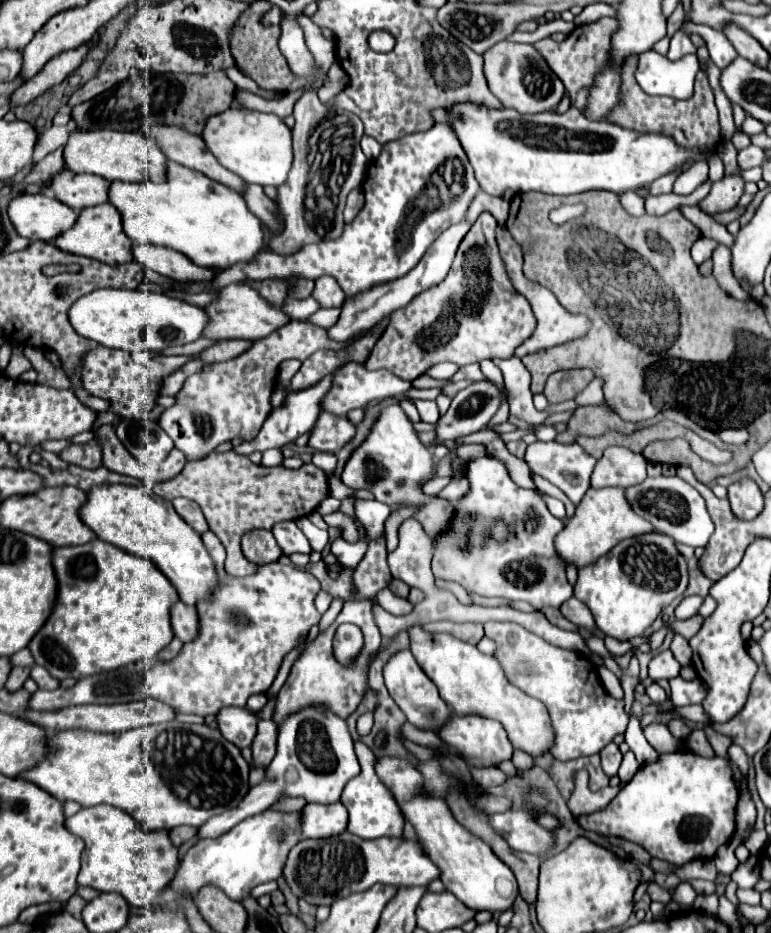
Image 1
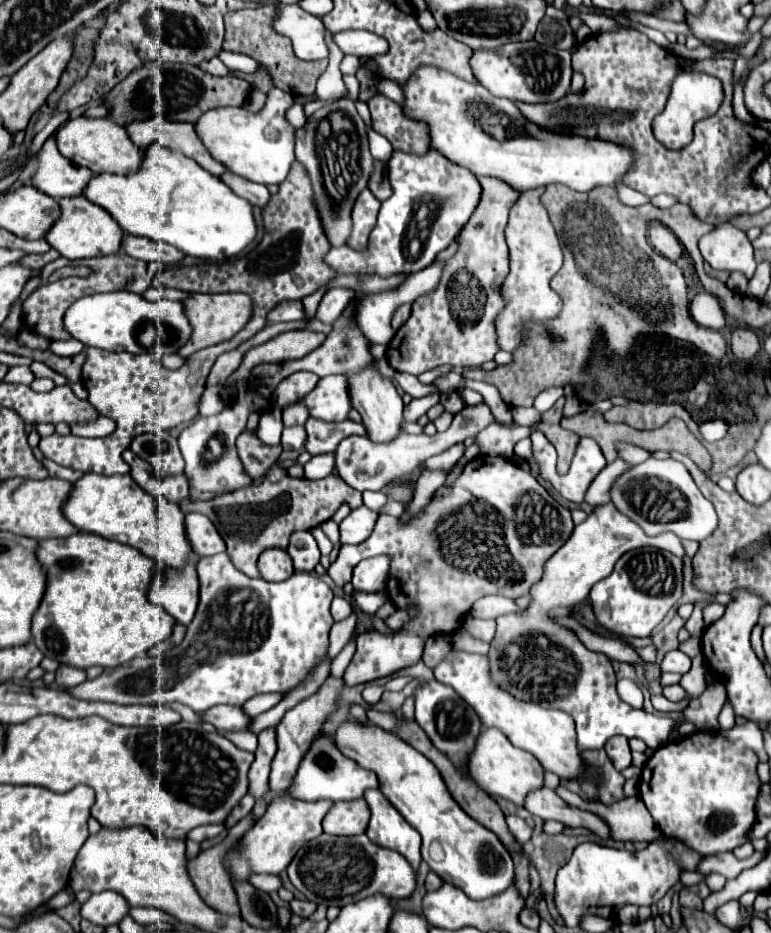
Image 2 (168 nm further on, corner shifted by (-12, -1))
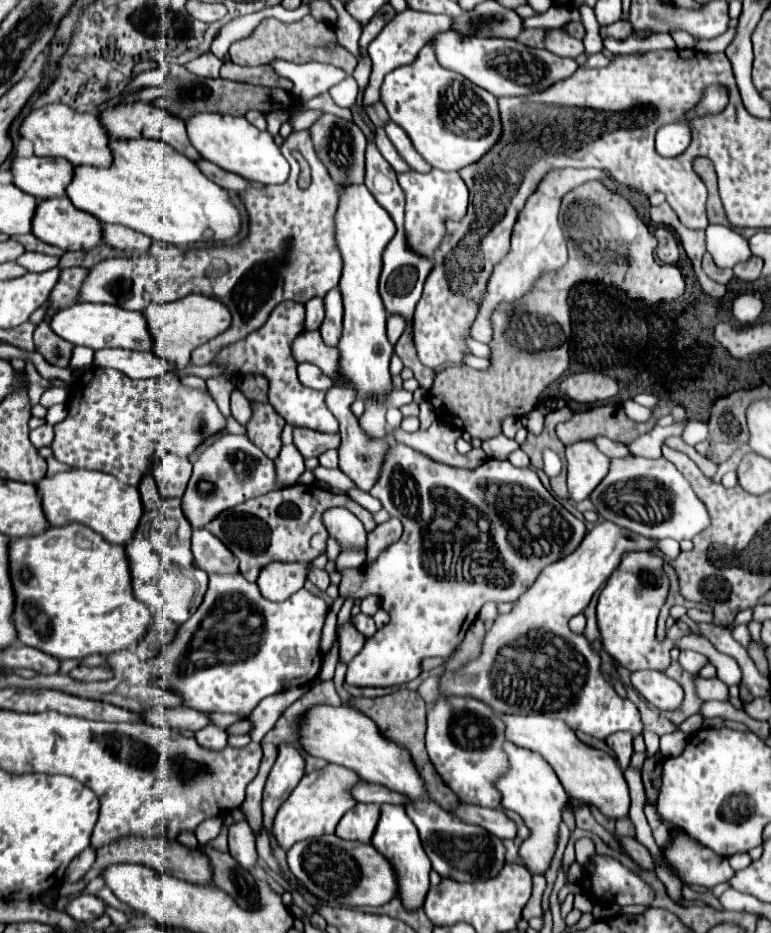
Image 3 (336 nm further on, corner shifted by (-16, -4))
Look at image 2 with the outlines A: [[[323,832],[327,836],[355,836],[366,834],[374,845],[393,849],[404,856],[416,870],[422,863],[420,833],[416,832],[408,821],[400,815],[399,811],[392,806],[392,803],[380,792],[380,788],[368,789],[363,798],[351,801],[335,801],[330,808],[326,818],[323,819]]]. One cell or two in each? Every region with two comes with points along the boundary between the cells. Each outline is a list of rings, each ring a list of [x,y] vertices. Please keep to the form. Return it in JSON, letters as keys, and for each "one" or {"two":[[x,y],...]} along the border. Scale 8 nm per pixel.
{"A":{"two":[[363,797],[370,811],[365,833]]}}

